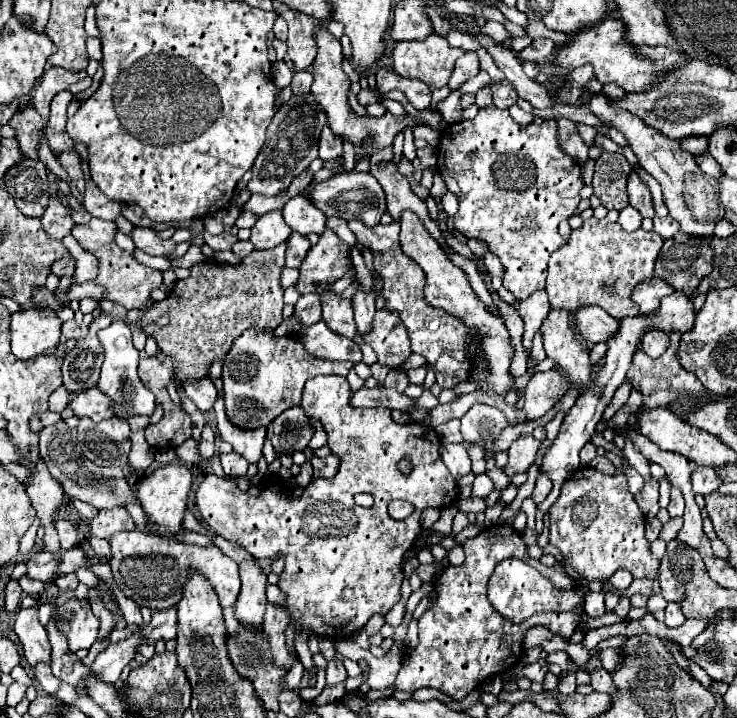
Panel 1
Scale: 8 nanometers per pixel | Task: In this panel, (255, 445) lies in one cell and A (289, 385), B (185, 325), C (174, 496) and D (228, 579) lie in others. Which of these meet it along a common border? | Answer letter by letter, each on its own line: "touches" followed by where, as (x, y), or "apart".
A: touches (234, 422)
B: apart
C: apart
D: apart

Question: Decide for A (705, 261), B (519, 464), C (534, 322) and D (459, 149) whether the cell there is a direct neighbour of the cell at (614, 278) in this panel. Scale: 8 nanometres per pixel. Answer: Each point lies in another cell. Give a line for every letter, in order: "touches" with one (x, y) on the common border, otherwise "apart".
A: touches (657, 257)
B: apart
C: touches (548, 297)
D: touches (548, 262)

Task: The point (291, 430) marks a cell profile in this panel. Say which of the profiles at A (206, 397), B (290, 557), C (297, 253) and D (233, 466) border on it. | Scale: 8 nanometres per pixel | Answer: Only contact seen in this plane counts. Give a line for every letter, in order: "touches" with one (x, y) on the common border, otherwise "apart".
A: apart
B: touches (303, 411)
C: apart
D: apart

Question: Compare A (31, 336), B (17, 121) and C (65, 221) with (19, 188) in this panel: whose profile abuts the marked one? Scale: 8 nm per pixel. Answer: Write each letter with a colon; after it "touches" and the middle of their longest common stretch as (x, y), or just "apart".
A: apart
B: touches (31, 157)
C: touches (48, 193)

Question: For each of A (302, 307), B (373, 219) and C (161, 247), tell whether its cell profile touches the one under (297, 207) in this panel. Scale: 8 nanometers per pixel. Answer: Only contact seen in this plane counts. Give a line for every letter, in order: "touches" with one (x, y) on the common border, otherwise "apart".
A: apart
B: touches (315, 205)
C: apart

